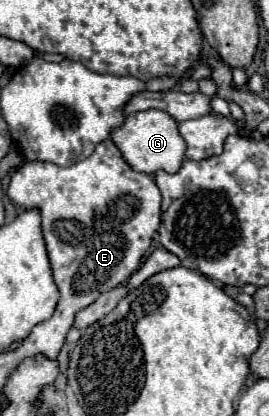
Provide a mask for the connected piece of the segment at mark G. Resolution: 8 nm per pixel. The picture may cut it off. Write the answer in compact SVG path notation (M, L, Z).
M149 109L149 111L127 115L125 125L113 131L111 141L121 149L123 159L139 173L147 173L147 175L155 175L157 171L177 173L185 161L187 147L185 141L181 139L177 121L161 109Z

